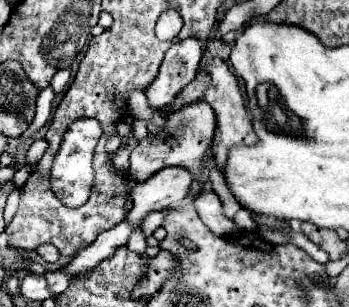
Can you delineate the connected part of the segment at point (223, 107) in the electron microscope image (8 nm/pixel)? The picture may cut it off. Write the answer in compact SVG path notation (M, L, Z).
M218 57L210 59L206 63L206 73L210 75L212 81L208 85L208 91L204 91L202 101L206 101L214 109L214 115L216 115L216 135L212 139L212 151L214 151L214 157L216 157L216 165L220 165L220 169L222 169L222 165L226 163L226 153L232 145L254 145L258 137L252 129L252 123L248 119L238 81L236 81L234 73L230 71L228 63L224 59L218 59Z

